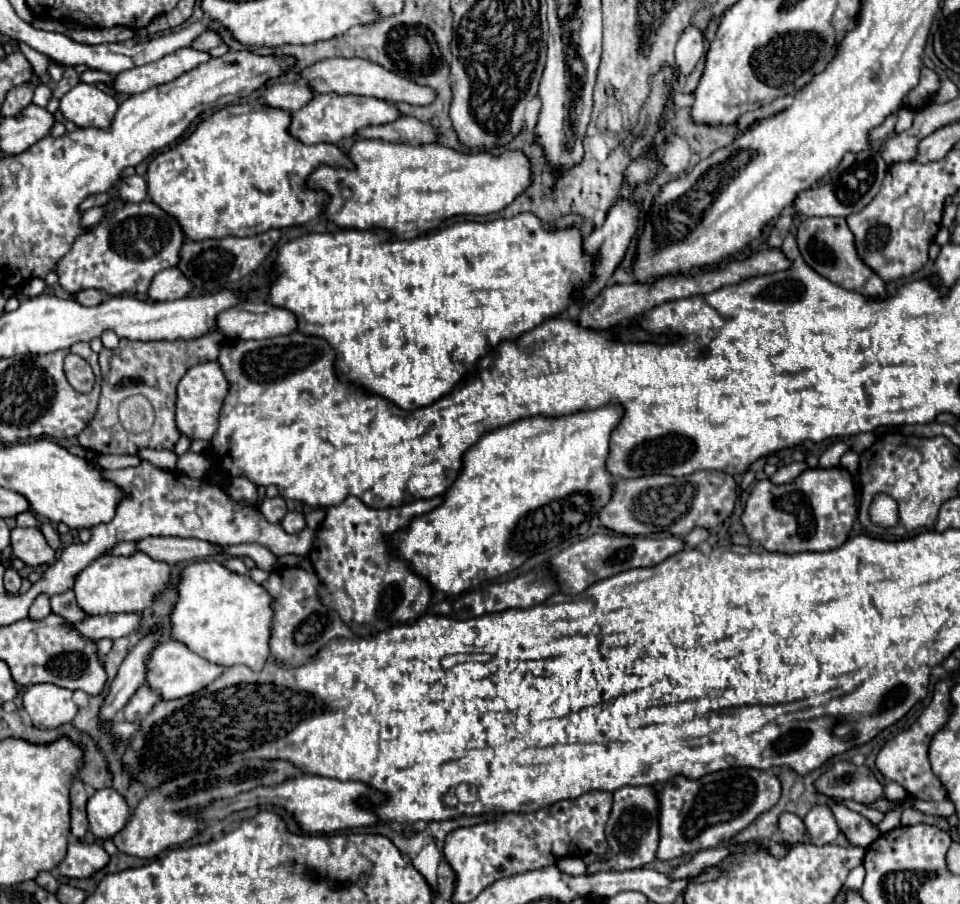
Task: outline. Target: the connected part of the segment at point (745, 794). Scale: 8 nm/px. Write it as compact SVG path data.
M736 767L710 773L698 781L674 777L660 789L660 847L658 859L694 855L704 849L728 843L738 831L746 829L760 813L780 799L780 781L766 771Z

